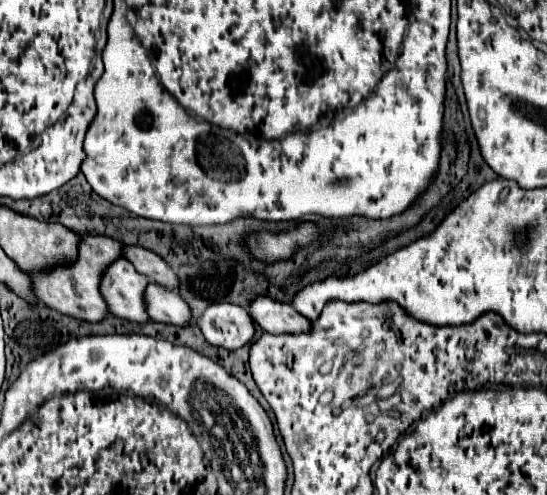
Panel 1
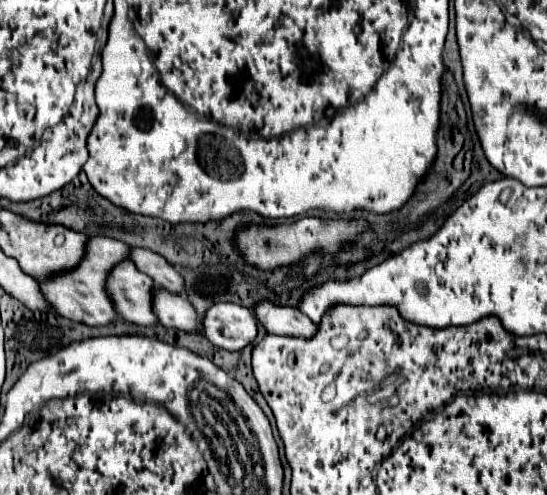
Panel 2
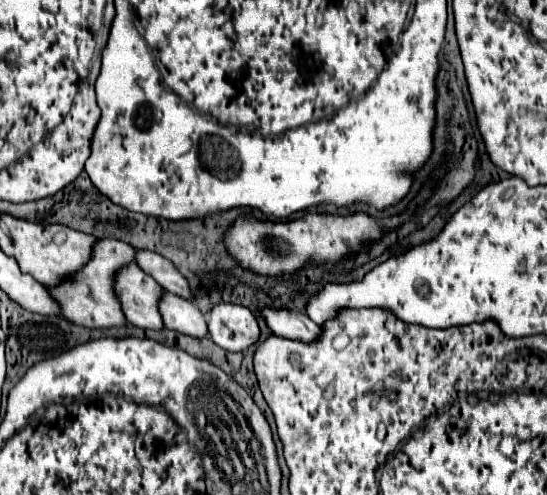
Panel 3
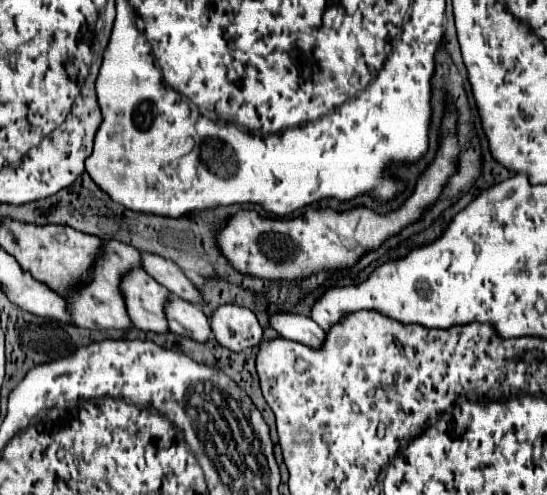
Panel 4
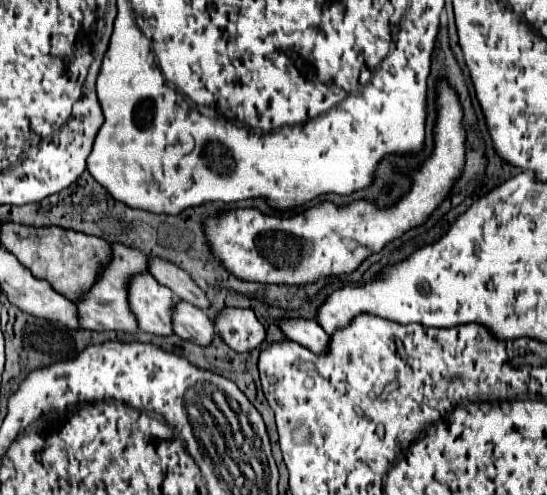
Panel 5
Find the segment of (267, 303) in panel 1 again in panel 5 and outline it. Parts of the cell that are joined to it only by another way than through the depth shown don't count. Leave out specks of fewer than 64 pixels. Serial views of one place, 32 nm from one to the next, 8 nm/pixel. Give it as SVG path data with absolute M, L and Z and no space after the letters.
M280 318L278 320L278 328L282 330L282 334L288 340L294 340L294 342L298 342L298 344L314 350L314 352L326 350L328 334L314 320L306 320L306 318Z

